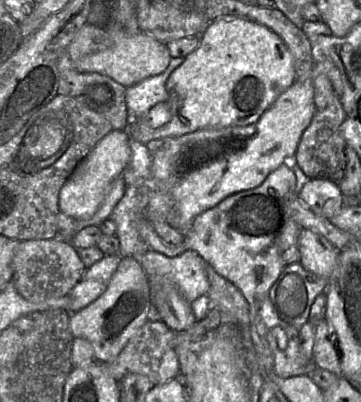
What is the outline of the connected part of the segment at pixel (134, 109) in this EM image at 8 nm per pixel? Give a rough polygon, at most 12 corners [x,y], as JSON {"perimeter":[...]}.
{"perimeter":[[171,57],[164,72],[126,88],[130,118],[167,100],[166,81],[184,60]]}

